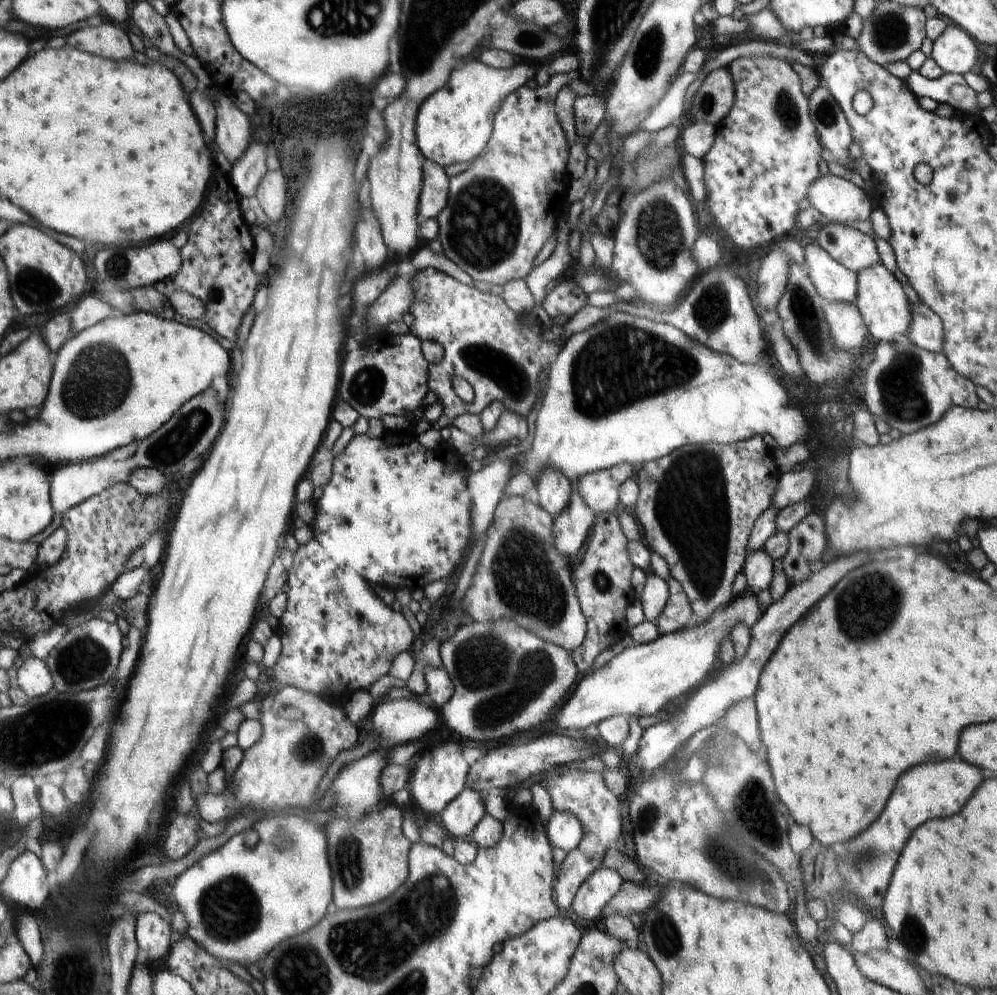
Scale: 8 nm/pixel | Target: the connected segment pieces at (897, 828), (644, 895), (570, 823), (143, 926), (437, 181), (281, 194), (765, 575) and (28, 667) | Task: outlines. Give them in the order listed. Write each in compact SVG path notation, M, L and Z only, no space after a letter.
M958 756L950 760L914 766L898 778L898 784L888 800L890 804L886 804L878 820L874 820L874 824L870 824L866 832L847 839L844 851L835 856L840 876L844 882L849 882L849 886L854 890L853 895L864 904L864 908L869 911L871 908L883 906L883 898L894 867L912 830L916 830L926 820L948 818L950 814L958 814L980 782L980 768L962 762Z
M624 881L621 889L605 904L601 910L600 918L597 924L602 923L604 917L613 914L619 914L623 917L629 917L634 914L642 914L651 906L654 906L655 900L659 897L659 892L664 887L650 887L637 885L635 882Z
M554 811L546 820L546 832L552 846L573 851L584 836L578 817L570 811Z
M140 913L137 916L135 932L137 944L148 954L149 962L169 956L172 930L168 922L164 922L159 915Z
M423 161L423 185L418 201L418 216L436 219L448 200L450 179L443 166L434 161Z
M280 170L267 171L254 195L270 220L276 222L282 218L286 208L286 184Z
M762 549L746 555L743 572L747 578L746 591L758 595L760 590L769 590L773 575L773 560Z
M34 657L23 661L17 670L16 682L30 699L49 693L54 687L52 675L45 661Z

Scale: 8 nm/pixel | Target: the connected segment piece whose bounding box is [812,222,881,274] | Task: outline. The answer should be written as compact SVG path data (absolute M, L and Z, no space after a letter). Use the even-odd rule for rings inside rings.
M840 223L818 226L812 236L844 268L857 272L880 263L875 238Z

